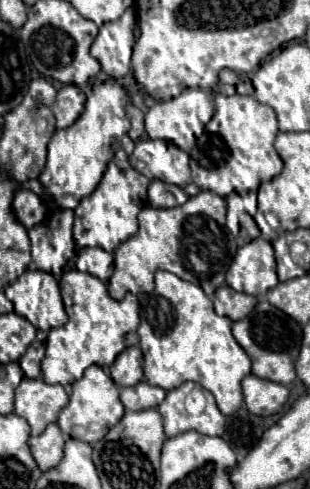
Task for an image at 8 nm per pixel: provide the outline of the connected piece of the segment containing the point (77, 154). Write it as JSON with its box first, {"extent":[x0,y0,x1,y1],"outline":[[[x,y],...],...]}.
{"extent":[40,79,130,209],"outline":[[[116,79],[98,83],[94,85],[92,94],[87,98],[84,112],[76,119],[76,123],[52,135],[48,143],[48,161],[40,175],[40,181],[46,189],[46,197],[52,197],[52,209],[76,209],[80,199],[96,189],[106,171],[108,161],[120,149],[120,137],[124,137],[130,129],[126,105],[128,89],[124,89]]]}

